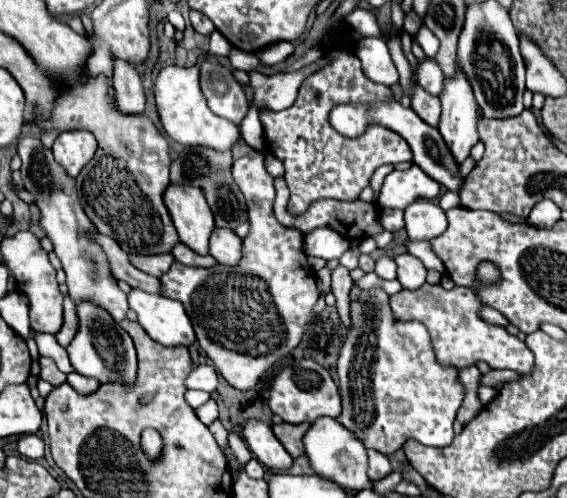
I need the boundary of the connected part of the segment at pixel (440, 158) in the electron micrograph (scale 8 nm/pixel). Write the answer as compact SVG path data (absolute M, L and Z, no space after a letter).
M388 100L388 102L374 102L374 104L338 104L330 112L330 126L346 138L362 136L362 132L366 132L366 128L372 124L384 126L384 128L400 134L414 152L414 164L420 166L430 178L434 178L436 182L440 182L448 190L458 192L462 188L462 180L458 178L460 166L454 162L448 146L444 144L444 140L440 136L440 132L436 128L428 126L412 108L404 108L398 100Z

